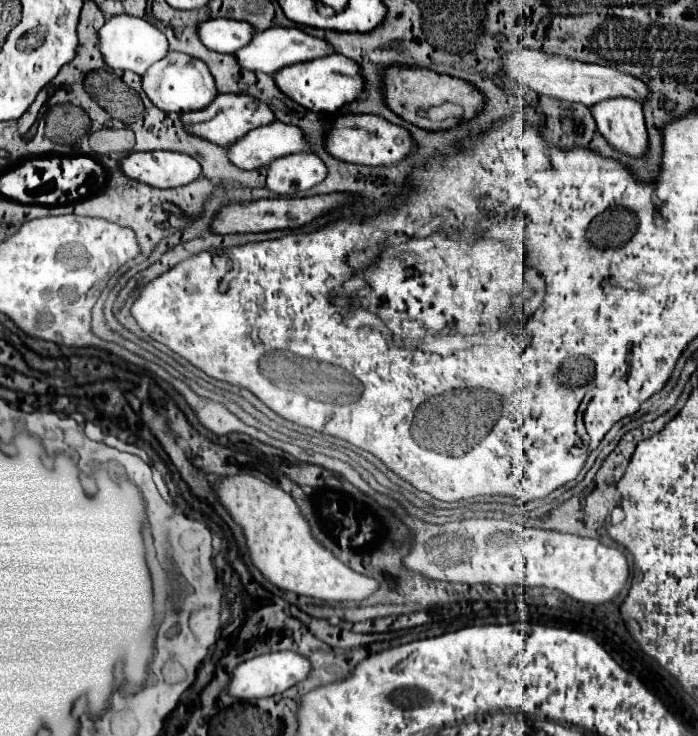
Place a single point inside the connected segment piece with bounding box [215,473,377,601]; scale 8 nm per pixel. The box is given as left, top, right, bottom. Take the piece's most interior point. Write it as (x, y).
(282, 547)

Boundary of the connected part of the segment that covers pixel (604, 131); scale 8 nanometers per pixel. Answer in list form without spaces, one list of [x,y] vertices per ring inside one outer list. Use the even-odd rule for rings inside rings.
[[[609,99],[591,107],[601,135],[623,155],[643,159],[649,149],[649,135],[643,105],[635,99]]]

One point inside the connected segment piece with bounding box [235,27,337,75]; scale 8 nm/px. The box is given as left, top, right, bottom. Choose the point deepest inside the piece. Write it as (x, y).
(272, 50)

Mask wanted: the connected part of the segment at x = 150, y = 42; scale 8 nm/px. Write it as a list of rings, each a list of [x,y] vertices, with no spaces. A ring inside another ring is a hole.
[[[117,15],[117,17],[109,17],[107,23],[101,27],[99,31],[99,45],[101,45],[101,53],[105,57],[105,63],[111,69],[123,69],[123,71],[133,71],[137,75],[145,75],[145,71],[161,61],[163,57],[169,55],[169,41],[167,37],[153,27],[151,23],[147,23],[145,19],[139,17],[131,17],[131,15]]]

